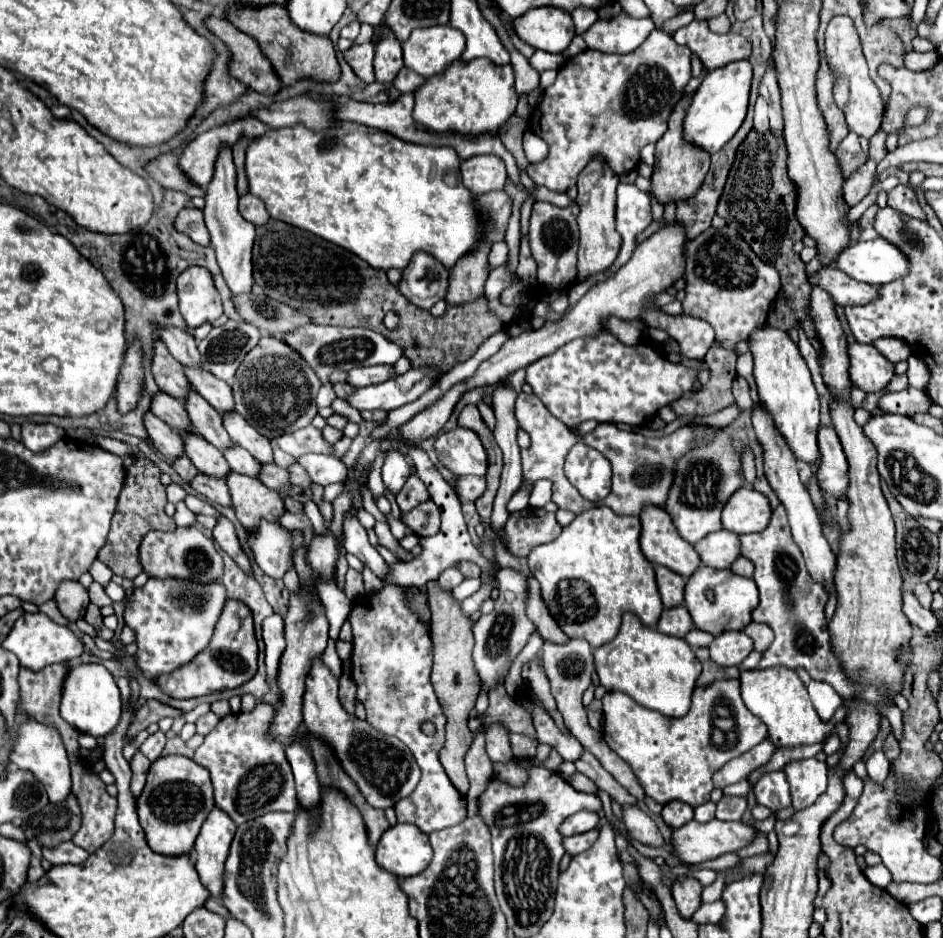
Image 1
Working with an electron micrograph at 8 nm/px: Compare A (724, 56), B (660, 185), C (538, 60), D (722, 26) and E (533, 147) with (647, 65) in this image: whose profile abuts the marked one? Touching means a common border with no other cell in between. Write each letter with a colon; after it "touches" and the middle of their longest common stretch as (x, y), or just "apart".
A: touches (680, 44)
B: touches (667, 121)
C: touches (563, 64)
D: apart
E: touches (543, 141)

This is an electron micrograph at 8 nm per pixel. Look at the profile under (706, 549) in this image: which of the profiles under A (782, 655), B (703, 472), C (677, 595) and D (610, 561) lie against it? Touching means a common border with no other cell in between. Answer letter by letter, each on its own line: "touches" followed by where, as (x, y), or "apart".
A: touches (740, 544)
B: touches (706, 535)
C: apart
D: apart

